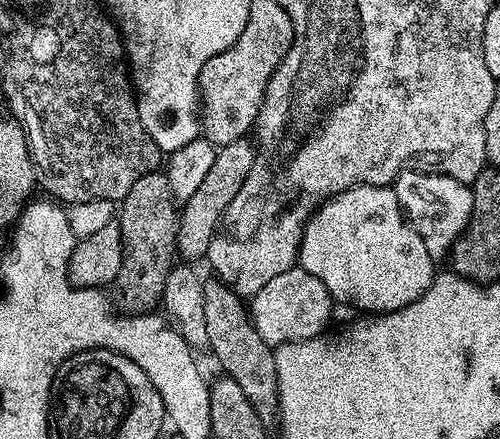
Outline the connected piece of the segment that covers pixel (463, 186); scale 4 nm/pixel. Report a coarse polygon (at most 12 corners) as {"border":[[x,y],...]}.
{"border":[[406,169],[391,186],[427,255],[450,256],[473,191]]}

